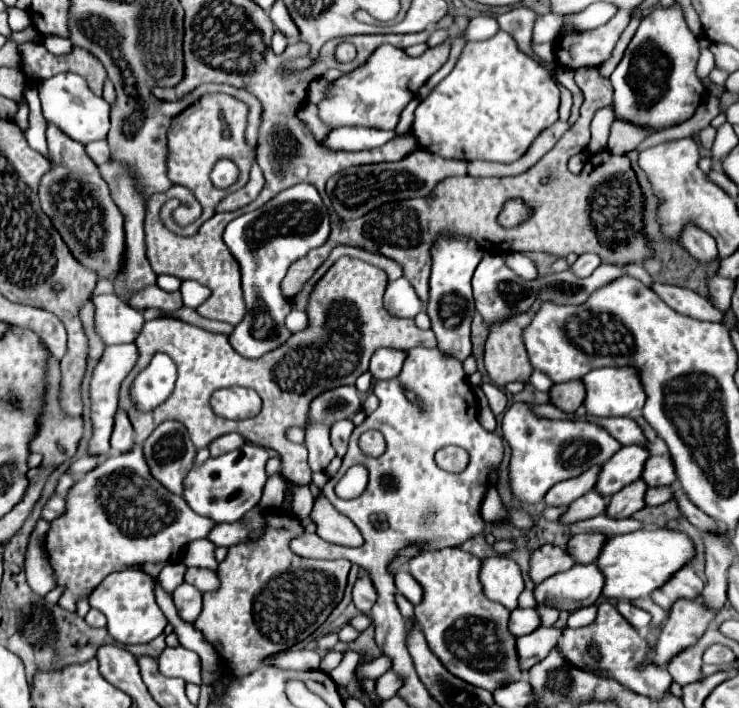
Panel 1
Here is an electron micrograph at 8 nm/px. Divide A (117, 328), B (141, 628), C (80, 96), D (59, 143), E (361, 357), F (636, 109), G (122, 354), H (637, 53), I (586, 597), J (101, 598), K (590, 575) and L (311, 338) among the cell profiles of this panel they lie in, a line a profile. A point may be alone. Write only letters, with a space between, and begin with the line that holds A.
A
B J
C
D
E L
F H
G
I K

